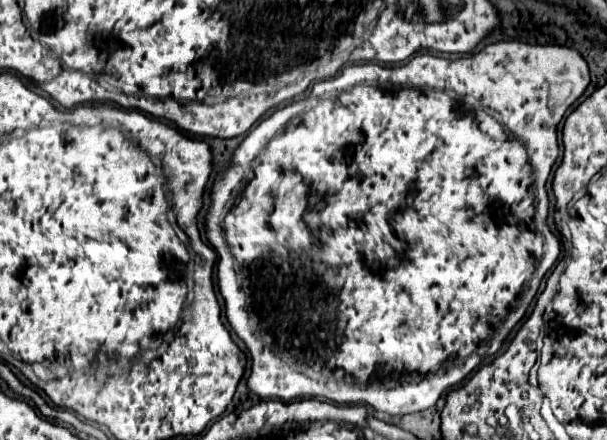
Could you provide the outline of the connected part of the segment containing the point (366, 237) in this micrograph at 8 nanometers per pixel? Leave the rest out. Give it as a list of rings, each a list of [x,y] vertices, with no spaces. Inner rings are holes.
[[[497,42],[485,46],[477,54],[457,60],[421,54],[395,68],[377,64],[347,66],[333,84],[330,86],[325,80],[317,82],[307,98],[275,110],[273,115],[262,120],[233,154],[233,166],[213,186],[213,204],[207,214],[207,238],[219,258],[217,276],[225,300],[225,316],[251,352],[253,364],[247,384],[261,398],[323,398],[337,404],[369,404],[375,411],[391,416],[421,412],[435,406],[445,390],[461,384],[485,356],[493,356],[501,348],[513,326],[525,316],[541,278],[559,256],[557,238],[547,232],[545,218],[535,216],[537,198],[547,198],[547,194],[543,196],[543,186],[551,166],[559,158],[557,124],[565,110],[589,86],[589,68],[577,50],[565,46]],[[551,86],[565,86],[565,96],[551,102]],[[229,194],[237,196],[231,200]]]

